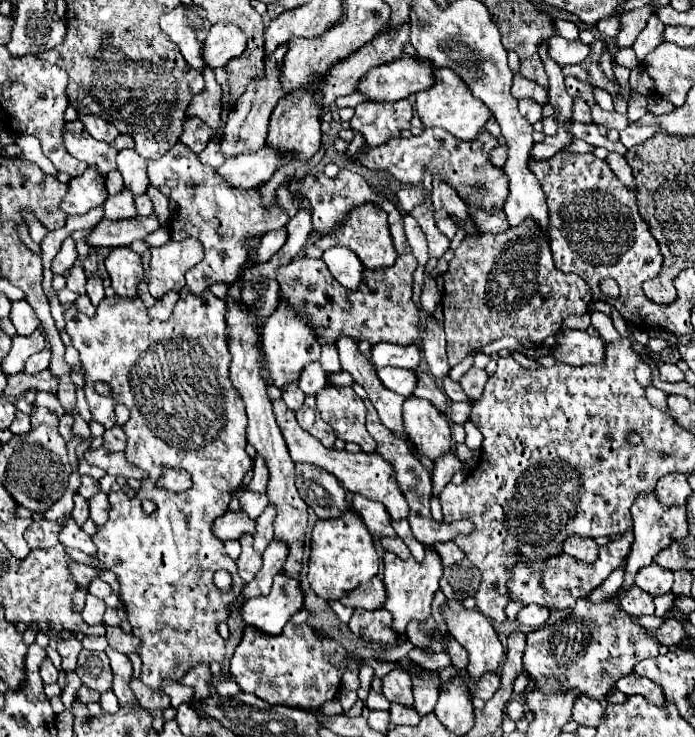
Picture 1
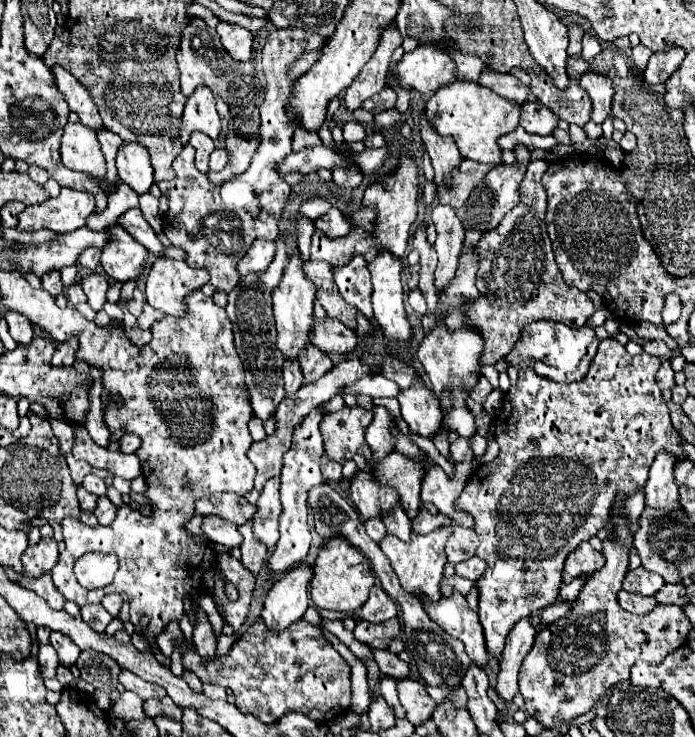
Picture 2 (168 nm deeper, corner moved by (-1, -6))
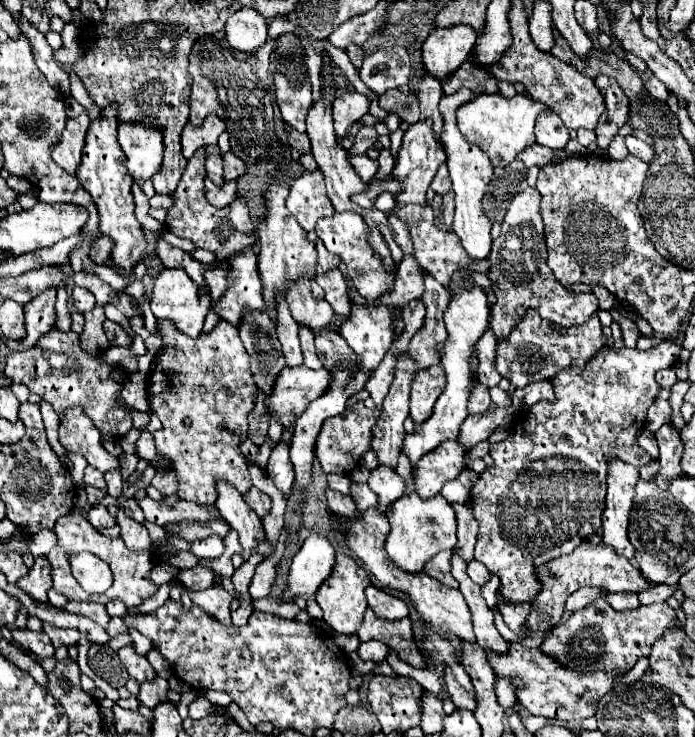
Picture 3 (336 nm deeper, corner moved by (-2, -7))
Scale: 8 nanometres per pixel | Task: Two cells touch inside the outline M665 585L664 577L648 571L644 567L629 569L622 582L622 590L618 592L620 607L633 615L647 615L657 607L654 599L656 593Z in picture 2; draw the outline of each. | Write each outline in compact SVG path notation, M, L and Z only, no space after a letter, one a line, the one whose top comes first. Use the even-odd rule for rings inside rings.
M644 567L629 569L622 582L622 590L628 593L636 593L640 596L656 596L665 585L664 577L648 571Z
M624 590L618 592L618 603L620 603L620 607L624 611L639 616L647 615L647 613L652 612L653 608L658 605L658 601L654 599L654 596L640 596Z

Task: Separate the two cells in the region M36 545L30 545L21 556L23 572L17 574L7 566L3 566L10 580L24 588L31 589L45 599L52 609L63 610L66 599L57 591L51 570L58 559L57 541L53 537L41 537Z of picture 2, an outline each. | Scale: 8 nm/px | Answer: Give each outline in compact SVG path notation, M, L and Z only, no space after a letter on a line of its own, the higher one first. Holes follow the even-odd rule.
M53 537L41 538L42 539L40 539L36 545L30 545L27 547L21 556L23 572L25 572L26 577L39 578L40 574L47 574L47 572L51 572L53 567L56 566L59 554L57 541Z
M3 566L3 568L10 580L13 580L24 588L34 591L34 593L38 594L42 599L45 599L52 609L63 610L66 599L64 595L57 591L51 572L40 574L39 578L31 578L26 577L25 572L17 574L17 571L13 571L7 568L7 566Z

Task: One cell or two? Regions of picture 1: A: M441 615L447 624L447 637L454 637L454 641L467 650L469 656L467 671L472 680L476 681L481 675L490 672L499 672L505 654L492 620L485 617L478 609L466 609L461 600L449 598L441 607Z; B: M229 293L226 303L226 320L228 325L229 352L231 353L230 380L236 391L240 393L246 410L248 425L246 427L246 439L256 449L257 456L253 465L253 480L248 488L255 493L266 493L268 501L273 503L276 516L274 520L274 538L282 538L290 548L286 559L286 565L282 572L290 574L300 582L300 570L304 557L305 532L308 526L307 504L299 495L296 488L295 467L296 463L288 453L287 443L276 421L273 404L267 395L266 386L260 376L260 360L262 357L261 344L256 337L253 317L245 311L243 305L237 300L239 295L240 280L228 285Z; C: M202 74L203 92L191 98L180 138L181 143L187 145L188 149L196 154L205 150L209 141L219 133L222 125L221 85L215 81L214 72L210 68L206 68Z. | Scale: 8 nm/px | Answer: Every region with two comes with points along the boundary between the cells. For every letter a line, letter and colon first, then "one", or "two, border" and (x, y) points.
A: one
B: two, border (257, 454), (265, 462), (268, 469), (269, 476), (265, 489), (266, 492)
C: two, border (186, 118), (197, 116), (216, 133)

